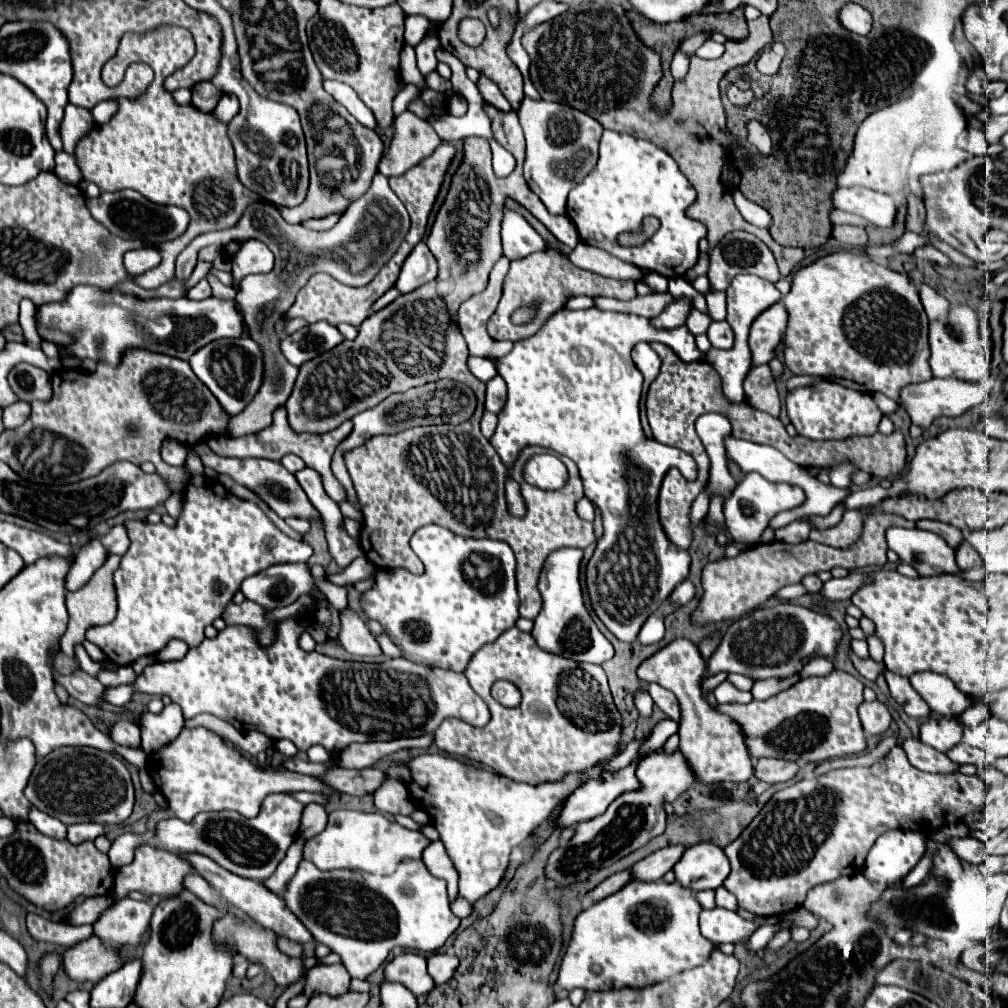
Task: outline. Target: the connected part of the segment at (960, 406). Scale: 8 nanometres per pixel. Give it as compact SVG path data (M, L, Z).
M930 379L924 383L914 383L902 389L902 401L904 401L904 409L910 413L912 423L928 429L930 421L936 417L958 417L964 411L980 405L986 397L988 397L988 389L980 383L968 383L962 379Z

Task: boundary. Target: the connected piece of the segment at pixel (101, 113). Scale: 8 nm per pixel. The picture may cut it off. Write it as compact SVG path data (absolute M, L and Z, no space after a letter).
M102 101L102 103L98 103L98 105L92 109L92 115L94 115L96 123L102 125L102 123L106 123L116 111L118 111L118 103L116 103L116 101Z

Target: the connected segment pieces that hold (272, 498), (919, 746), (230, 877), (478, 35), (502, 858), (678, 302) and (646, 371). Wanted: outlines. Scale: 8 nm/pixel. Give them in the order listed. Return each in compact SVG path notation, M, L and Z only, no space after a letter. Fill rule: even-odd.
M200 441L198 445L194 447L194 450L200 456L204 466L212 467L216 469L218 473L226 473L230 475L234 481L246 485L248 489L252 489L260 499L264 499L268 503L268 507L272 511L276 511L282 519L288 519L288 517L306 517L310 521L318 521L320 519L320 513L314 509L314 505L308 501L306 493L302 491L302 487L298 485L296 477L284 469L282 463L276 463L276 461L268 461L268 459L232 459L232 457L222 457L222 455L216 455L212 453L206 441Z
M910 737L902 743L902 749L906 751L908 761L920 769L920 771L928 771L928 773L956 773L958 765L952 763L944 753L924 745L918 737Z
M180 855L184 861L188 861L192 865L192 869L196 869L198 875L202 875L210 887L214 891L218 891L222 895L222 899L226 903L230 903L232 907L236 907L240 913L244 913L246 917L250 917L256 925L268 929L268 931L274 931L276 935L280 937L288 937L290 941L296 941L296 943L308 943L312 941L312 935L308 929L304 929L304 925L296 919L296 915L292 915L292 911L288 911L288 907L284 905L284 901L274 895L272 891L268 891L262 883L258 881L252 881L252 879L246 879L246 877L240 877L240 875L234 875L230 871L224 871L218 863L212 863L212 859L208 859L206 855Z
M464 19L460 23L460 39L470 45L480 45L484 39L484 25L476 19Z
M642 739L628 743L628 747L604 767L586 769L584 779L582 773L574 773L566 775L564 781L542 783L538 787L472 767L454 757L440 753L422 753L408 761L410 781L406 783L406 787L412 795L412 803L416 803L416 807L424 809L430 815L434 829L440 833L440 839L446 845L448 855L458 871L460 895L474 903L500 885L508 871L510 851L532 835L532 831L550 815L560 799L568 797L588 779L598 779L602 771L616 771L626 767L638 757L640 743ZM414 787L418 787L420 793L414 795Z
M680 297L680 299L674 299L672 303L668 303L664 307L664 311L658 317L654 317L650 323L656 329L682 327L686 323L690 311L692 311L692 301L688 297Z
M638 343L638 345L632 349L632 359L634 359L636 367L640 369L640 373L642 373L644 378L639 405L641 425L646 437L653 439L653 434L646 415L646 397L650 383L656 379L656 375L658 375L658 371L660 371L660 359L656 357L656 351L650 347L650 343Z

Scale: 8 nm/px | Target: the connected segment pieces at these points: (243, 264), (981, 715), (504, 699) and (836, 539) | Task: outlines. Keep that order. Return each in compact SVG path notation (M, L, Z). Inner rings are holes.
M250 239L242 245L242 249L234 257L234 287L238 289L240 279L250 273L270 273L274 269L272 251L256 239Z
M974 703L972 707L968 707L962 715L960 715L960 721L964 725L970 725L970 723L980 723L986 719L986 707L984 703Z
M498 681L492 687L492 697L504 707L516 707L520 703L520 691L510 681Z
M844 515L842 521L830 529L814 529L809 534L809 539L824 545L832 545L832 547L848 547L852 545L858 535L860 535L860 525L862 525L862 517L860 515Z

